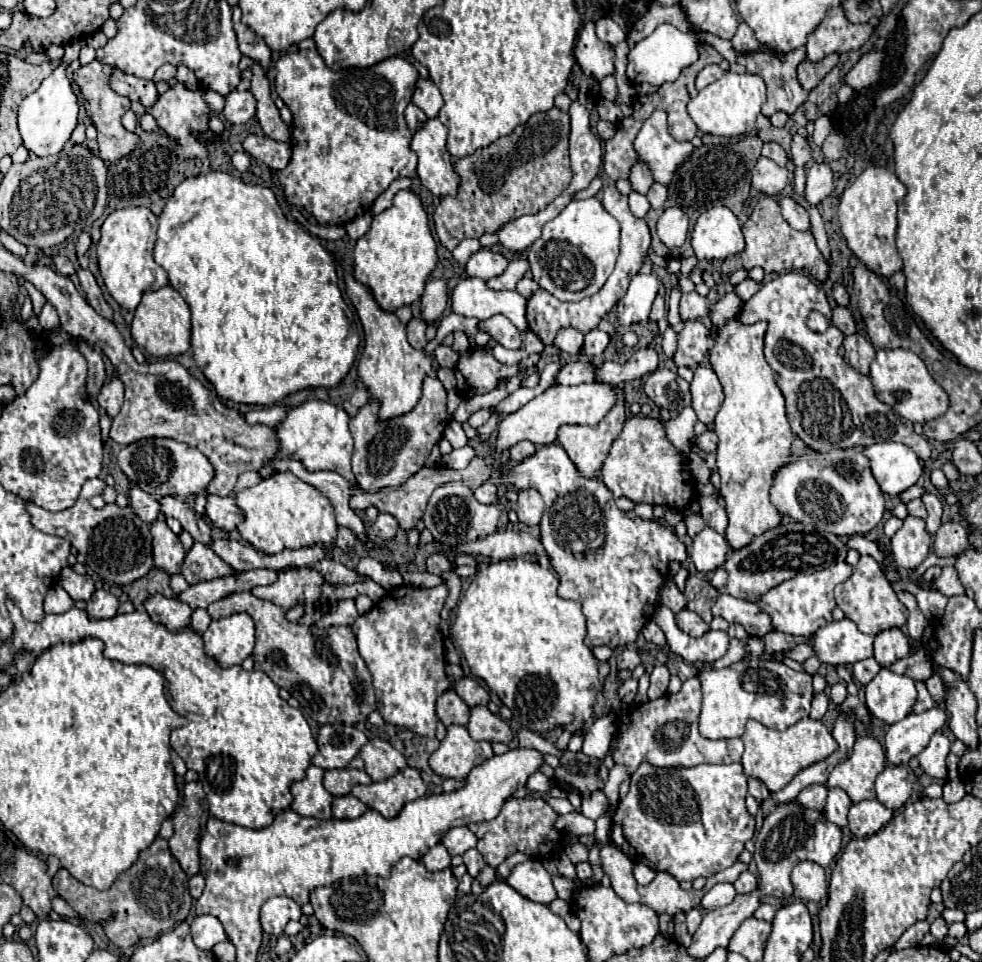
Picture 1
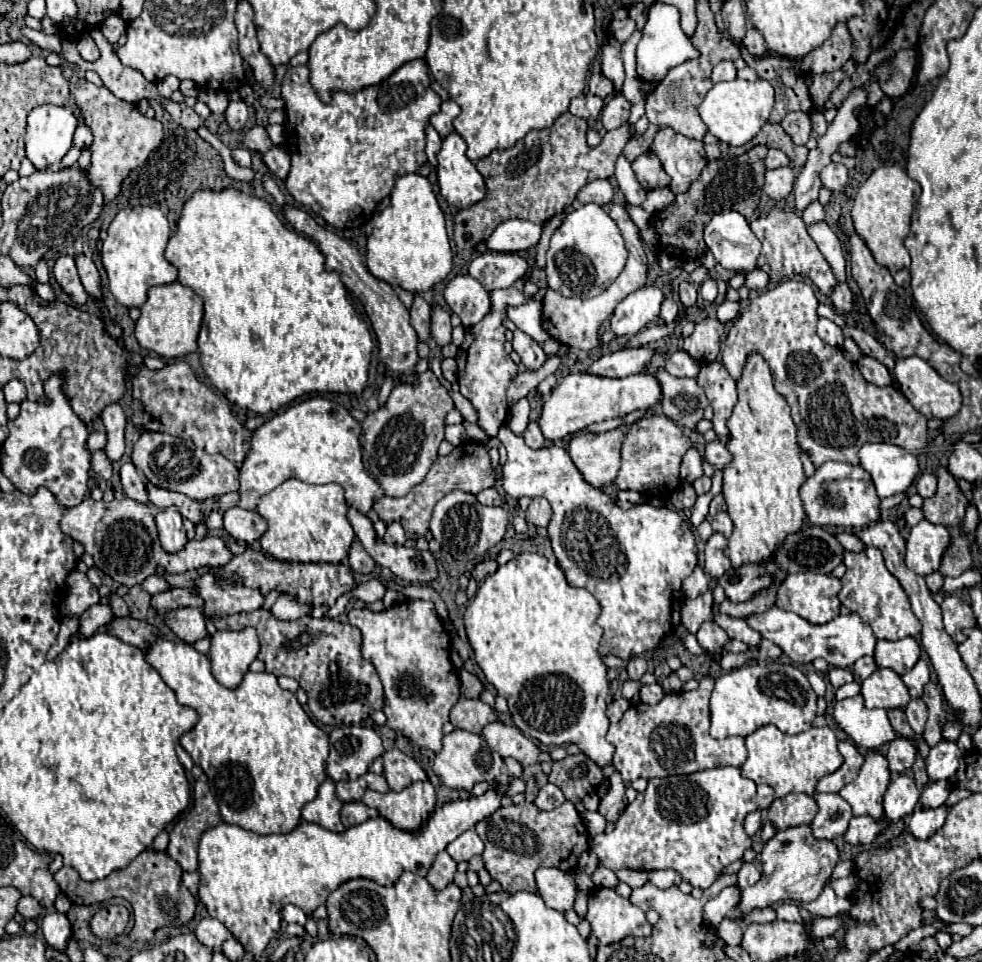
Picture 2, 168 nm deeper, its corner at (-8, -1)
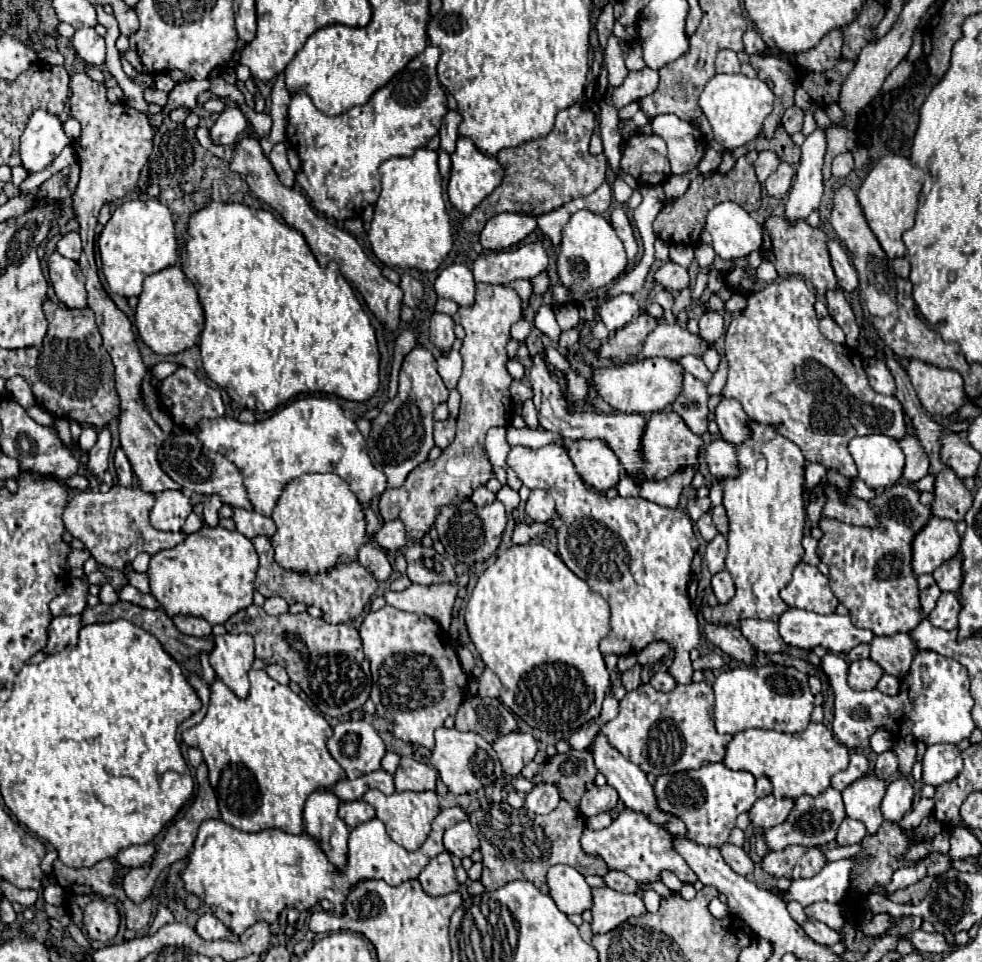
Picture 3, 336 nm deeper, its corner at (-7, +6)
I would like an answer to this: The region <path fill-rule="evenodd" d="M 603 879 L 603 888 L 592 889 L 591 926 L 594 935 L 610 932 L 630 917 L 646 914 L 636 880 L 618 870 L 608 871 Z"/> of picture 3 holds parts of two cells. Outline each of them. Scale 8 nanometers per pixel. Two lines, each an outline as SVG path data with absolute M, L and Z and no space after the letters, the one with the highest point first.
M618 870L608 871L606 876L603 876L605 886L612 888L615 892L625 894L636 894L639 892L638 882L627 876L625 872Z
M604 886L592 889L592 896L591 926L594 935L610 932L630 917L646 914L646 907L639 892L625 894Z

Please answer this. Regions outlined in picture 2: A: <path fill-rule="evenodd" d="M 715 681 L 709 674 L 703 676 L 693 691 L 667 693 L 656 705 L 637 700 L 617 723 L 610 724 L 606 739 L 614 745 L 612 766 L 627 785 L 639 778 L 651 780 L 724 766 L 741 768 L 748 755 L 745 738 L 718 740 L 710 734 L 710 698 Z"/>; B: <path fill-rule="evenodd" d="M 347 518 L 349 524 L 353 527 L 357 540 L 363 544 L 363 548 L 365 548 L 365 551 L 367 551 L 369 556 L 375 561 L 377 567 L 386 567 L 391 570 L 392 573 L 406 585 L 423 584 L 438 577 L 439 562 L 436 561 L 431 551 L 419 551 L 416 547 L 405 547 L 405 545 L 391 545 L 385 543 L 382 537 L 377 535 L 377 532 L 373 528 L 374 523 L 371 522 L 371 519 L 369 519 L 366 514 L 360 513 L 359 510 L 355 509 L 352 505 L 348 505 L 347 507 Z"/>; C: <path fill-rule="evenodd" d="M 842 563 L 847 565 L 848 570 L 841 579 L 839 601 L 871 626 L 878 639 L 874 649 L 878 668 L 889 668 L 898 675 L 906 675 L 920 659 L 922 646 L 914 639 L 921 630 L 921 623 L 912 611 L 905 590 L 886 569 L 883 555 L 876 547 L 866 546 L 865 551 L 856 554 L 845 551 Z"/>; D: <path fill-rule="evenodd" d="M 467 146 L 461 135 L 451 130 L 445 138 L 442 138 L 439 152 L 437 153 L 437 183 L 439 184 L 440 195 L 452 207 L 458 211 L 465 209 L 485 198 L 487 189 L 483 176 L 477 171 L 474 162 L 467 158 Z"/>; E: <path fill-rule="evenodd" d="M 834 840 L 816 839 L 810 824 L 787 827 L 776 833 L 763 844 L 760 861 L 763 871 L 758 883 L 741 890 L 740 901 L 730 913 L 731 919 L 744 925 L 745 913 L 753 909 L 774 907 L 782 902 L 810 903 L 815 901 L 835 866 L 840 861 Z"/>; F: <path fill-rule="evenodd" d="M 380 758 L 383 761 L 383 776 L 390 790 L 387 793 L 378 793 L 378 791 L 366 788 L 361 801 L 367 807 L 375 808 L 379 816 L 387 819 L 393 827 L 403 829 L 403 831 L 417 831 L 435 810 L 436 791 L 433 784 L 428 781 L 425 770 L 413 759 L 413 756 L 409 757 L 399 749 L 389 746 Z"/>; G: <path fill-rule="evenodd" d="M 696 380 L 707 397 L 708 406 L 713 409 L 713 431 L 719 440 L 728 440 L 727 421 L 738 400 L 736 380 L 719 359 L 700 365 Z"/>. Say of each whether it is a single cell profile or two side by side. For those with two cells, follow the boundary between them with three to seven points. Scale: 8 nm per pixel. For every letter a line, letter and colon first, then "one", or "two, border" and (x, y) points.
A: one
B: one
C: two, border (914, 637), (907, 635), (896, 640), (878, 640)
D: one
E: one
F: two, border (427, 780), (415, 780), (400, 790), (390, 790)
G: one

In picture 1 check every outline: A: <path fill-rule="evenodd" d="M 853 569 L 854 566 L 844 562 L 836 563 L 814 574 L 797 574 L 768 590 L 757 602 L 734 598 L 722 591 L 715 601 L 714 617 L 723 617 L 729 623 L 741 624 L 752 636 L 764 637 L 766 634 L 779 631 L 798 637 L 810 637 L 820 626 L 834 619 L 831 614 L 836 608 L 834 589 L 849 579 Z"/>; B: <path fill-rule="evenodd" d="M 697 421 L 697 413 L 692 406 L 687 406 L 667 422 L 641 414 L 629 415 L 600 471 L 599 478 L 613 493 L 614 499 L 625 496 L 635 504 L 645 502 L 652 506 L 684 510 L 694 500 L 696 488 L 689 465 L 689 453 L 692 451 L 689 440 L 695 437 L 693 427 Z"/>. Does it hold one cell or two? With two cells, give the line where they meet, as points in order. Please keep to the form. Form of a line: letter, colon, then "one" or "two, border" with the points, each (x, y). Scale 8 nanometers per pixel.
A: two, border (757, 602), (770, 616), (774, 630)
B: two, border (662, 421), (666, 437), (679, 453), (688, 458)

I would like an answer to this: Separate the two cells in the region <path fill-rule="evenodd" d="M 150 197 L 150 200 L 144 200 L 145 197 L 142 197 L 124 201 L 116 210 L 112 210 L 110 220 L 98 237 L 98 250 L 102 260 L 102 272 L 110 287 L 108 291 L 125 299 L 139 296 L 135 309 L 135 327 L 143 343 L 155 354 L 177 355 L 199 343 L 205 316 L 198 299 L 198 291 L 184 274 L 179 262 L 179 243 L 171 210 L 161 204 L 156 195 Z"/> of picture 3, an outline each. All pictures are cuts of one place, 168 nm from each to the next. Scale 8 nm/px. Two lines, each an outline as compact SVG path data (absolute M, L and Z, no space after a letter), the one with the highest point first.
M156 195L150 197L150 200L142 197L124 201L116 210L113 209L110 220L98 237L102 272L110 287L108 291L125 299L139 296L146 276L179 262L179 243L171 210L161 204Z
M180 262L146 276L135 309L135 327L150 350L158 355L183 353L199 343L204 324L205 316L198 291L184 274Z

